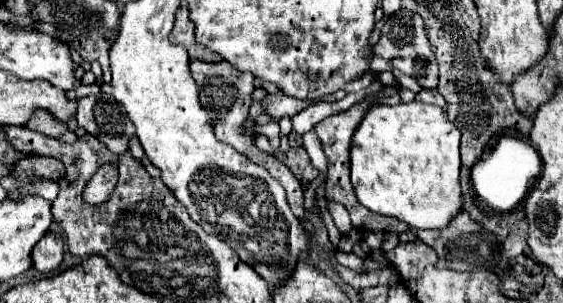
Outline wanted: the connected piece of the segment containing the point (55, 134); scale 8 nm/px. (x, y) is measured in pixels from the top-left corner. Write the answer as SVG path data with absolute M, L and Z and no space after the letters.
M35 111L33 117L27 121L29 129L37 131L37 133L43 133L47 137L53 137L53 139L59 139L63 143L75 143L77 141L77 135L73 131L67 129L67 125L63 125L61 121L57 121L51 113L47 111Z

